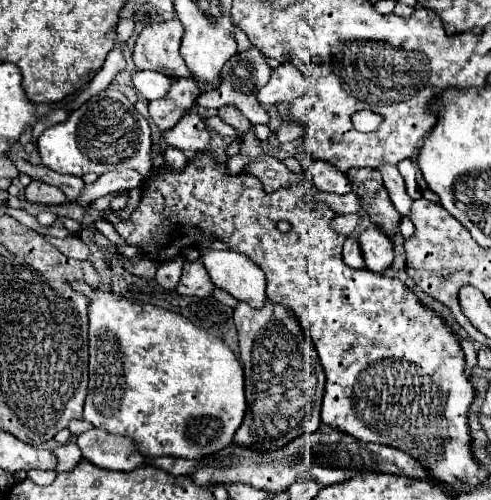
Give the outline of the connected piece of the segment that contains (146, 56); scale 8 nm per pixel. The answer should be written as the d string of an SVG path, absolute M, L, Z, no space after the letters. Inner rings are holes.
M178 18L164 20L152 28L144 28L134 46L134 64L138 70L154 70L170 78L190 78L180 56L180 40L184 26Z

